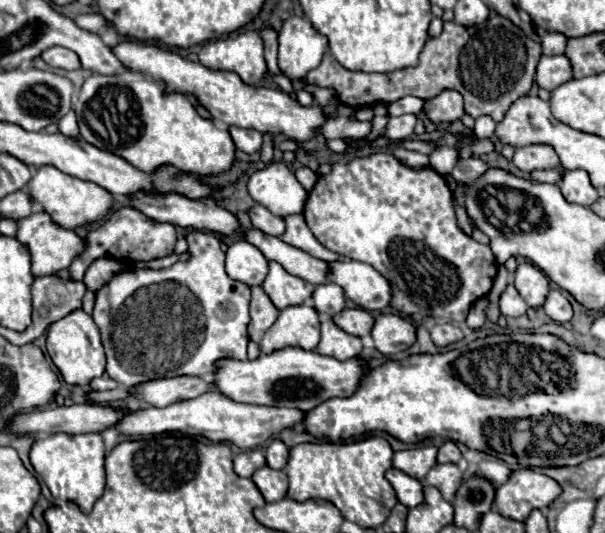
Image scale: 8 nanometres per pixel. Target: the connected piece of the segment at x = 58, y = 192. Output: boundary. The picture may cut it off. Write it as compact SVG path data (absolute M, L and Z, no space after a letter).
M44 165L34 173L34 177L28 181L28 195L34 203L42 205L42 209L52 217L52 223L64 229L76 229L80 225L98 221L112 207L112 195L106 189L102 189L96 183L66 175L52 165Z

